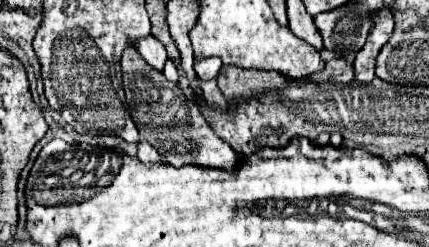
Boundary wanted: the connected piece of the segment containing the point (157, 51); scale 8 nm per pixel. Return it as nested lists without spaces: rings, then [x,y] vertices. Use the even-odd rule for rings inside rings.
[[[142,37],[142,41],[138,41],[138,49],[140,49],[140,55],[146,59],[146,63],[150,63],[152,67],[156,67],[158,71],[164,69],[164,63],[166,63],[166,49],[164,45],[156,39],[156,37]]]

